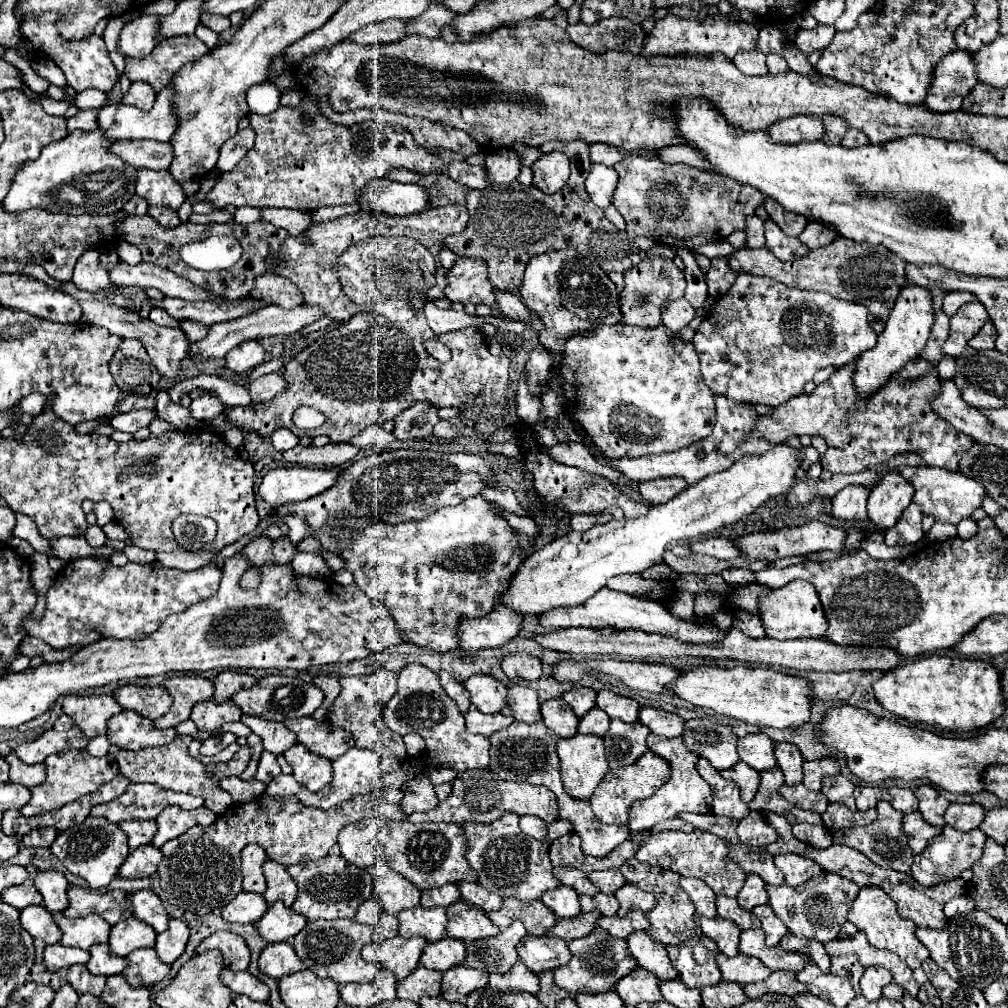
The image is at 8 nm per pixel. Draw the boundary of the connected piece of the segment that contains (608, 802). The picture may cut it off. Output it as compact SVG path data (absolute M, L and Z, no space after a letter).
M646 752L644 756L640 756L628 768L610 770L604 776L604 780L600 780L600 784L596 786L596 792L590 796L590 804L592 804L596 818L600 818L600 822L604 822L604 824L628 824L630 806L636 800L644 800L644 798L652 796L654 790L668 780L668 774L670 774L668 762L652 752Z

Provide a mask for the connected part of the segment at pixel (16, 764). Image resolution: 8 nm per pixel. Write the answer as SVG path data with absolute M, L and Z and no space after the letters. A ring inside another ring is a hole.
M10 752L6 756L6 762L10 764L10 780L16 784L24 784L28 788L38 786L40 782L44 782L46 776L46 768L40 764L24 764L14 752Z

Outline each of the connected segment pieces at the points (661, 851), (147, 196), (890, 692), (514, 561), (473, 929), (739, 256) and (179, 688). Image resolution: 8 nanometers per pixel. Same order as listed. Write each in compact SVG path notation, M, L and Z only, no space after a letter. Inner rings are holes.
M664 830L664 832L656 834L656 836L652 836L646 844L640 838L644 838L644 832L640 832L640 834L632 832L630 834L630 840L642 842L638 852L636 852L636 858L640 862L668 868L672 872L678 872L684 878L700 878L702 882L706 882L714 890L714 894L724 894L724 896L730 896L730 898L734 898L740 892L742 884L744 884L746 872L728 858L726 842L722 838L710 834L710 832L694 830L690 834L684 834L684 832L668 832L668 830Z
M138 170L136 194L150 206L168 206L174 210L178 210L186 200L182 186L172 180L168 170Z
M924 656L910 660L904 666L896 666L882 674L876 684L872 684L872 690L876 694L876 700L892 714L908 720L908 722L924 722L924 724L940 724L944 730L950 732L972 732L976 728L984 728L1000 718L1004 712L1004 696L1000 688L1000 674L998 670L984 660L972 660L972 658L950 658L950 656Z
M482 496L468 498L458 506L440 508L424 520L410 520L406 524L386 524L374 518L344 520L344 524L360 530L356 540L340 554L346 560L346 568L354 574L354 584L390 610L396 626L404 632L404 640L434 652L456 650L456 628L460 620L492 612L494 600L522 564L512 528L490 510L488 500Z
M458 900L448 908L448 926L446 934L450 938L460 938L464 942L496 936L500 930L490 922L482 908Z
M838 238L834 244L828 244L824 248L808 252L804 258L798 258L794 262L782 262L776 256L768 252L768 248L760 250L736 250L730 256L730 266L734 270L750 272L756 276L768 276L776 282L782 282L786 286L796 286L802 290L818 290L818 292L828 292L836 298L844 296L844 284L840 284L840 268L848 264L848 256L856 256L856 252L864 252L864 244L858 244L848 238Z
M192 674L170 676L164 680L164 688L172 694L174 704L168 714L164 714L160 720L154 720L158 728L176 726L182 720L188 720L196 702L212 700L214 696L214 684L208 678L192 676Z

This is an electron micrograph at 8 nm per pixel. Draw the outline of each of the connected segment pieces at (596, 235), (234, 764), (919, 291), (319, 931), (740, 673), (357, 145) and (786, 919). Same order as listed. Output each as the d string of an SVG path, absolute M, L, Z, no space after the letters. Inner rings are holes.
M582 140L574 142L548 142L542 148L562 150L570 156L572 174L566 184L566 190L556 194L544 194L536 186L524 186L518 182L512 184L496 184L486 190L470 190L466 194L466 208L470 212L470 222L462 234L446 236L444 246L452 250L458 258L480 258L488 266L488 278L496 288L516 290L522 272L532 256L550 250L576 248L578 252L588 252L592 260L596 260L604 272L620 272L624 274L630 262L630 244L624 232L620 232L592 200L588 200L588 192L584 188L584 180L590 172L592 162L588 160L588 144Z
M182 734L176 736L176 740L172 740L172 744L166 744L166 746L144 748L138 752L130 752L130 750L122 750L118 746L110 746L108 754L118 762L120 774L126 776L130 782L154 782L154 784L158 784L162 788L170 788L174 792L186 792L186 794L202 796L204 806L208 810L212 810L214 814L222 814L232 806L232 796L218 786L218 780L224 776L240 776L244 772L244 768L248 766L250 754L252 754L250 746L248 744L240 746L240 750L228 762L200 764L200 760L196 760L188 754L188 746L192 740L191 735Z
M908 282L908 286L900 292L900 296L896 300L896 306L890 312L886 328L878 336L876 346L870 348L868 352L864 352L864 356L860 356L856 362L854 384L862 396L870 396L878 388L882 388L882 384L886 384L886 380L894 372L898 372L908 360L916 358L924 350L924 344L930 336L930 328L932 328L934 320L936 318L934 318L934 308L932 308L932 292L918 284Z
M352 918L344 920L314 920L304 926L304 932L298 932L290 942L296 948L298 958L302 960L304 968L314 972L320 978L332 978L338 984L346 982L370 982L378 966L366 962L360 956L360 950L372 942L372 928L368 924L358 924Z
M696 666L680 672L680 676L668 684L668 690L694 706L712 708L718 714L746 724L790 728L810 720L810 682L806 678L774 672L770 668Z
M302 100L298 106L280 106L268 116L250 114L248 120L256 132L256 142L234 170L220 174L216 186L206 196L216 208L234 204L238 208L294 208L312 212L322 206L354 204L356 192L364 192L364 184L386 176L390 168L406 166L430 172L444 166L444 160L430 148L420 148L406 128L392 124L376 126L372 120L342 126L322 116L316 100ZM304 114L312 116L312 126L302 124Z
M824 872L796 888L782 884L782 886L768 886L766 892L770 898L768 904L776 914L780 914L780 920L794 936L828 942L838 936L840 926L846 922L846 912L858 894L858 886L852 884L852 880L844 880L842 876Z

